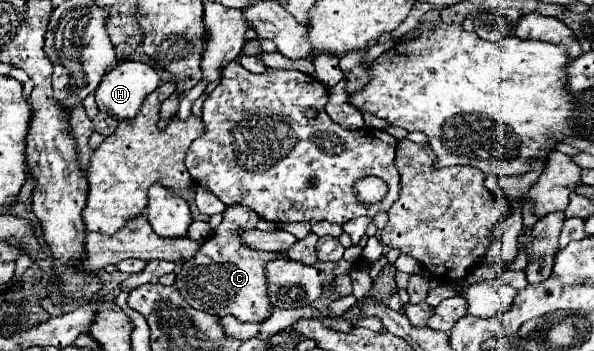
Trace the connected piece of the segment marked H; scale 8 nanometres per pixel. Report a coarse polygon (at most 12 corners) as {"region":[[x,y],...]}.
{"region":[[121,61],[103,75],[97,107],[133,119],[159,87],[151,65]]}

